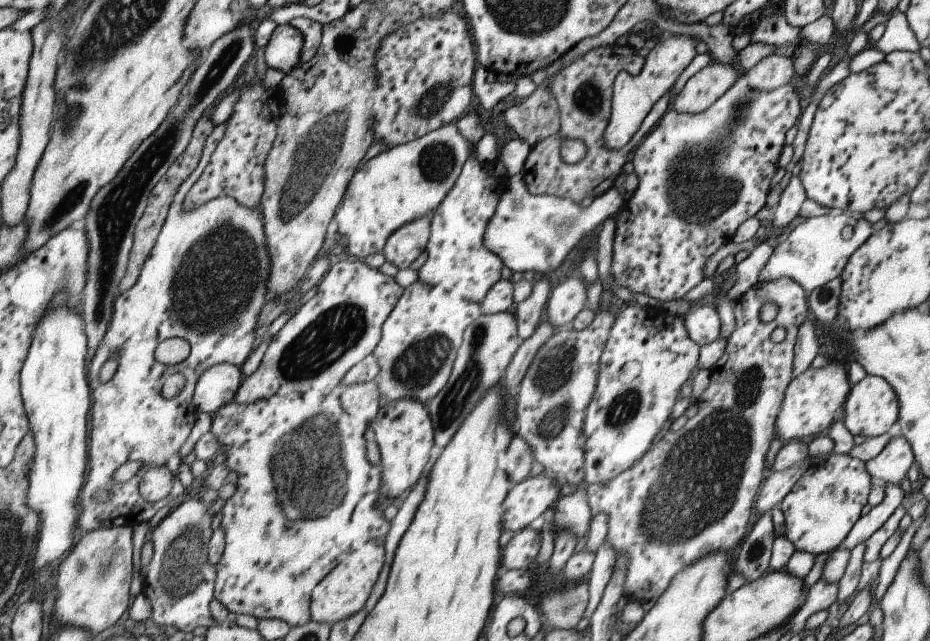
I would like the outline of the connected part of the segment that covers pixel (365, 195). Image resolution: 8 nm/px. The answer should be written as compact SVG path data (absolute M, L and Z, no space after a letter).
M449 123L423 138L386 149L363 164L335 214L338 233L347 236L348 257L363 262L369 254L383 253L397 230L435 213L461 176L470 154L471 142Z

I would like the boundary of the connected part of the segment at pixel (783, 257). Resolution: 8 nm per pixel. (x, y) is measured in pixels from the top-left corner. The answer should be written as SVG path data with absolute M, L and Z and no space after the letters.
M845 211L797 220L783 243L769 254L765 266L757 274L757 280L789 278L801 286L807 299L813 290L839 277L847 258L863 245L871 232L871 225L861 216Z

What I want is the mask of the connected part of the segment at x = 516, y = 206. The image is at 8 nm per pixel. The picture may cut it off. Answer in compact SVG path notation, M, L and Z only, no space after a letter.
M520 174L506 180L506 189L501 194L496 213L487 225L484 242L516 277L526 271L533 271L542 277L556 278L559 266L571 249L587 233L620 210L625 202L623 196L612 187L595 197L587 208L581 208L565 195L530 194Z

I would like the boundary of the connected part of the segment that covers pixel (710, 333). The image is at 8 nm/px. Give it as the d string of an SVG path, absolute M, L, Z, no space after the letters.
M695 306L681 317L688 338L697 346L709 344L720 335L719 318L713 306Z

